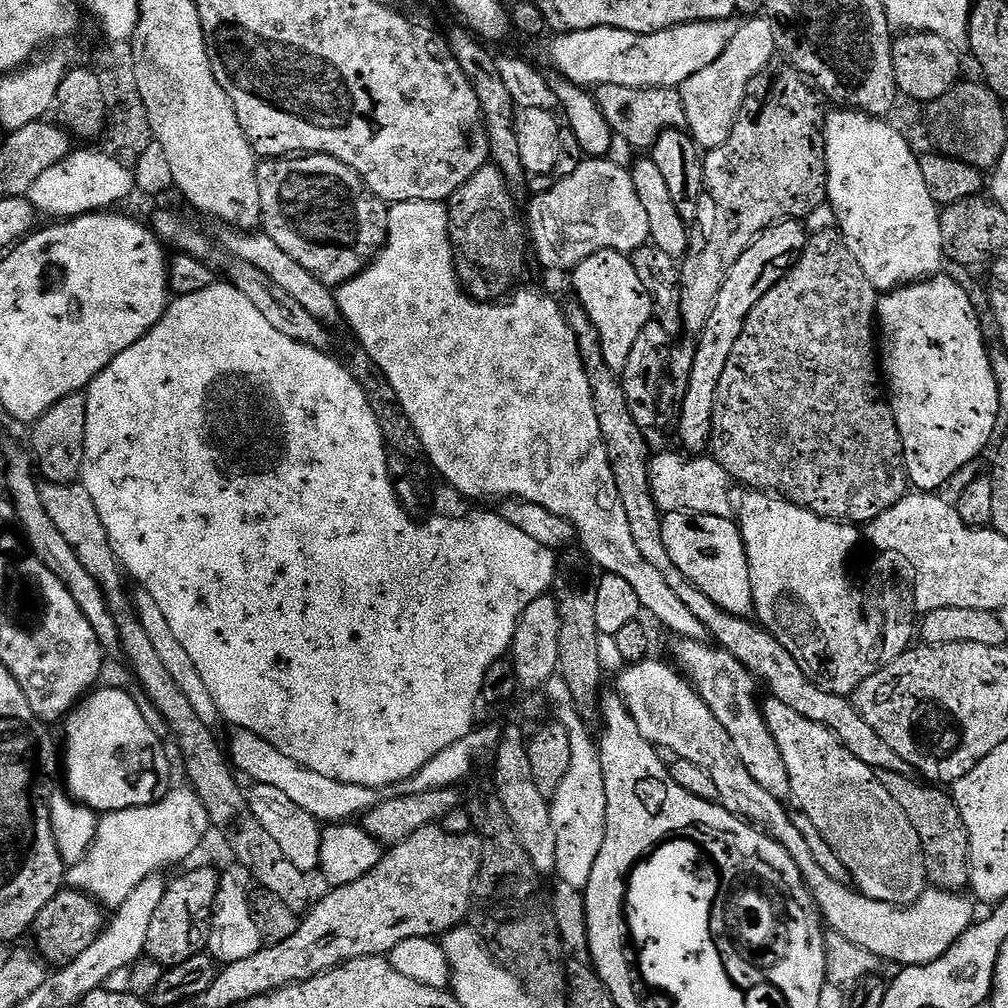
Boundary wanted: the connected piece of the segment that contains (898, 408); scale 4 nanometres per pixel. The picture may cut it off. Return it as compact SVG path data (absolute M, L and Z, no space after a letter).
M937 274L915 284L905 284L903 288L893 288L876 302L878 364L902 438L904 468L911 487L924 494L944 488L952 475L972 464L975 456L988 443L993 443L996 423L1002 420L998 382L994 382L994 370L990 366L990 344L984 341L984 328L980 325L976 304L958 281L944 275Z

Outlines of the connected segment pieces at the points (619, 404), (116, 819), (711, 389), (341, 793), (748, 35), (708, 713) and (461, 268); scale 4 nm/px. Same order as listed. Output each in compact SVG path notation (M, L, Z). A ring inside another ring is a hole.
M572 302L572 305L564 308L564 316L580 347L580 356L584 360L584 369L592 387L598 426L604 439L614 482L618 486L618 498L622 498L622 507L626 509L626 519L630 522L630 535L634 537L634 543L638 546L642 558L646 558L646 562L650 562L650 566L654 566L654 570L662 574L663 580L670 585L670 590L674 590L674 595L693 612L694 618L698 618L702 626L706 626L709 637L723 651L730 653L742 667L747 668L763 687L765 684L772 691L769 693L774 699L790 706L794 714L802 714L802 718L818 726L826 726L826 730L834 733L842 742L842 746L846 746L846 750L850 750L850 754L858 758L858 762L866 762L866 766L881 772L908 776L908 764L902 762L902 758L898 758L898 754L894 754L890 746L886 746L881 736L866 723L866 718L858 714L849 697L819 688L813 680L806 678L802 666L794 662L790 650L786 650L786 646L782 646L778 638L774 638L760 627L759 623L730 614L714 602L710 602L710 598L706 598L706 594L702 594L702 590L698 590L698 586L691 584L682 574L682 570L674 566L670 554L666 554L666 542L662 542L662 513L651 496L648 474L650 451L648 452L648 444L644 441L645 429L639 428L634 422L630 406L624 397L624 385L618 379L617 373L611 372L604 363L596 327L590 322L584 307L579 302Z
M177 787L156 804L106 812L99 817L96 837L88 853L66 872L66 880L77 892L85 892L97 904L115 910L148 876L159 873L163 864L177 866L202 840L209 822L202 802L191 787Z
M780 220L772 224L751 246L730 266L722 290L718 290L718 302L714 302L714 311L706 321L704 329L698 333L694 344L694 366L690 378L683 385L684 401L680 404L680 440L684 443L683 451L688 454L704 454L709 451L714 426L714 402L718 394L718 382L734 345L742 335L742 326L750 318L750 310L758 306L762 299L782 277L796 265L804 247L808 245L810 233L801 221Z
M232 728L228 744L226 740L226 755L237 773L249 776L252 784L262 786L274 786L290 798L297 806L306 810L314 819L321 822L348 822L353 818L363 817L365 812L370 811L377 804L382 796L377 789L366 786L354 786L343 784L334 778L325 778L323 774L314 774L314 770L306 770L294 758L286 758L282 750L270 746L258 734L254 734L245 728Z
M748 18L743 23L737 27L734 38L730 38L730 44L726 46L726 50L722 50L722 54L718 54L718 58L710 62L710 66L698 70L694 78L686 78L686 82L678 89L682 98L682 106L686 110L686 131L696 143L697 148L701 150L720 148L726 142L726 138L730 138L734 130L734 122L740 113L740 107L744 105L750 82L763 68L773 63L777 55L774 30L767 18Z
M649 658L640 664L625 667L623 669L625 672L616 680L615 691L623 698L624 705L630 710L634 722L638 722L638 730L642 738L646 738L655 744L657 749L665 753L666 751L673 752L671 755L675 759L694 762L694 766L706 770L706 774L710 774L710 779L716 783L718 802L725 810L734 814L739 820L745 820L752 827L759 828L765 836L776 840L786 849L790 858L794 858L823 923L831 931L842 934L842 938L850 938L850 942L854 942L854 946L862 946L862 950L870 950L870 954L874 954L882 962L893 960L896 966L934 962L942 958L942 954L946 954L946 950L950 950L950 946L954 946L958 938L962 938L962 934L977 919L977 905L967 895L966 897L960 896L964 894L959 891L941 890L932 886L919 900L907 906L901 906L872 900L869 896L863 896L860 891L853 890L847 884L834 882L834 878L830 878L830 874L826 874L826 870L822 870L822 866L814 862L814 857L810 855L810 846L806 846L806 838L802 838L798 826L794 826L789 809L784 809L785 805L778 798L774 798L768 791L762 790L758 782L754 782L754 777L746 770L742 758L738 758L738 750L734 750L734 742L730 742L730 734L726 734L722 722L714 718L710 706L706 706L706 702L696 693L691 683L671 663L670 665L663 664L662 661L656 659Z
M483 164L454 194L448 197L448 237L452 247L452 257L456 263L456 276L460 286L472 297L481 302L500 302L513 291L516 279L524 268L524 248L526 252L526 224L522 214L516 210L516 202L507 179L496 169L495 164Z

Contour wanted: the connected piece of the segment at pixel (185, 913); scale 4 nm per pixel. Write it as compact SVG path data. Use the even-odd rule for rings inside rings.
M214 868L194 870L177 875L175 879L167 883L161 905L154 910L153 921L150 922L150 929L146 934L145 955L165 968L186 962L205 951L221 881Z

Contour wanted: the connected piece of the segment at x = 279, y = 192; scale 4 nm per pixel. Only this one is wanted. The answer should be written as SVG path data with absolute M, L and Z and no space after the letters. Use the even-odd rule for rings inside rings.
M300 154L295 158L264 158L256 165L258 202L263 235L269 236L302 270L310 270L318 282L333 290L350 282L368 269L388 241L389 205L379 200L350 166L319 154Z

